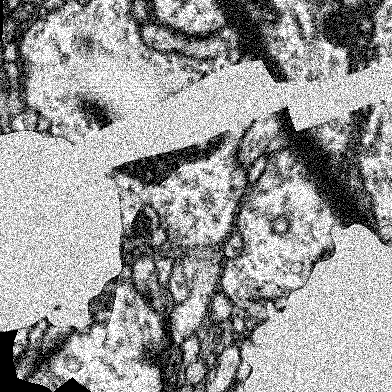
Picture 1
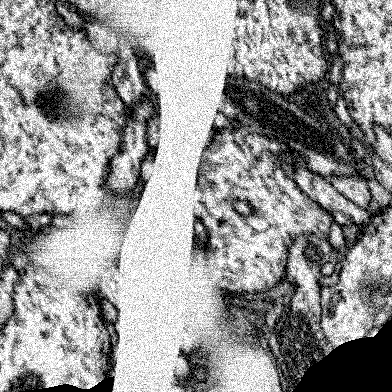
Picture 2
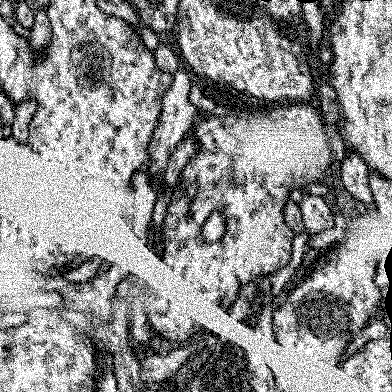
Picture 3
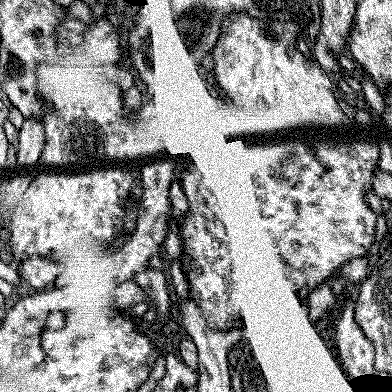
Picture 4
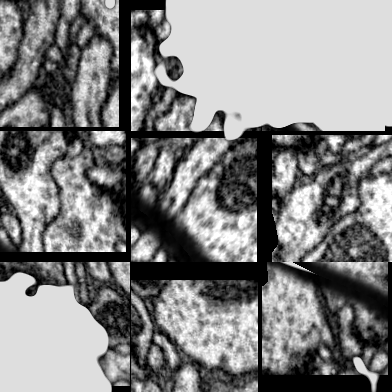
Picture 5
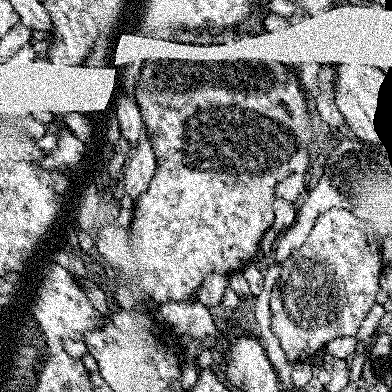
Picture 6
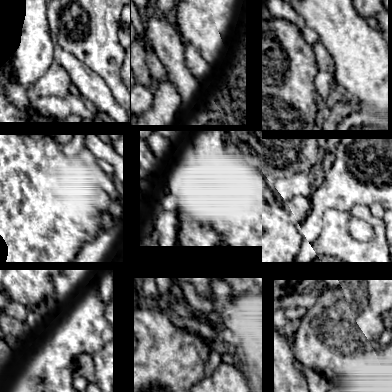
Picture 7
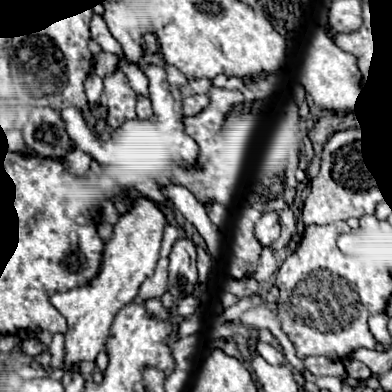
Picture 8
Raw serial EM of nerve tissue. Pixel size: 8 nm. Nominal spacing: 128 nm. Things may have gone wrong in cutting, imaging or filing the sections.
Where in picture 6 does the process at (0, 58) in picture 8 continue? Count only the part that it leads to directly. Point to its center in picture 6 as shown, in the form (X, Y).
(1, 16)

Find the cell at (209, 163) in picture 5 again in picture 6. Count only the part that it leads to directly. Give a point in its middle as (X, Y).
(140, 171)

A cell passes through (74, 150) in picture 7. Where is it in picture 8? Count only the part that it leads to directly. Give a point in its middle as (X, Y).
(78, 163)

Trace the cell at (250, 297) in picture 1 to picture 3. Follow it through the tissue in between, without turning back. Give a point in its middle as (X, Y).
(256, 172)

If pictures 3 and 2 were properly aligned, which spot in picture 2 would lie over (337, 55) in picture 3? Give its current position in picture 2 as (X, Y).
(336, 14)

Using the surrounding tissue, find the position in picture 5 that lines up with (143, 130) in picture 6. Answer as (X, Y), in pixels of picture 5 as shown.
(181, 163)

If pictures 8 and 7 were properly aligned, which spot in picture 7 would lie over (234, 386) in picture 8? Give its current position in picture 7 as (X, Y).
(237, 387)

